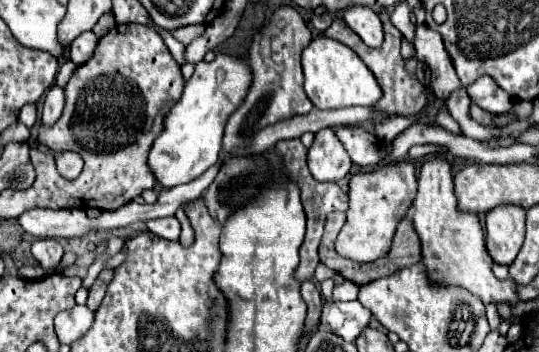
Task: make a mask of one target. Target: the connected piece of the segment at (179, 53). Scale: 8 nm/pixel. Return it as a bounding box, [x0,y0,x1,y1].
[155,26,186,65]

